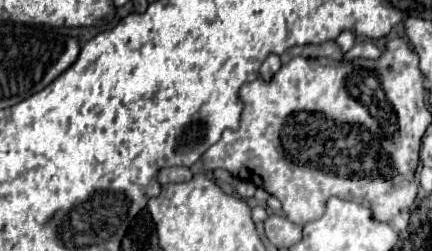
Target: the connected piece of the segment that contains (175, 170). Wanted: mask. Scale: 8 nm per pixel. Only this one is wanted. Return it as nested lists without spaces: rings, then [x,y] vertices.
[[[170,167],[170,169],[162,169],[160,175],[158,175],[158,181],[164,185],[164,183],[184,183],[184,181],[190,181],[194,175],[190,169],[186,167]]]

